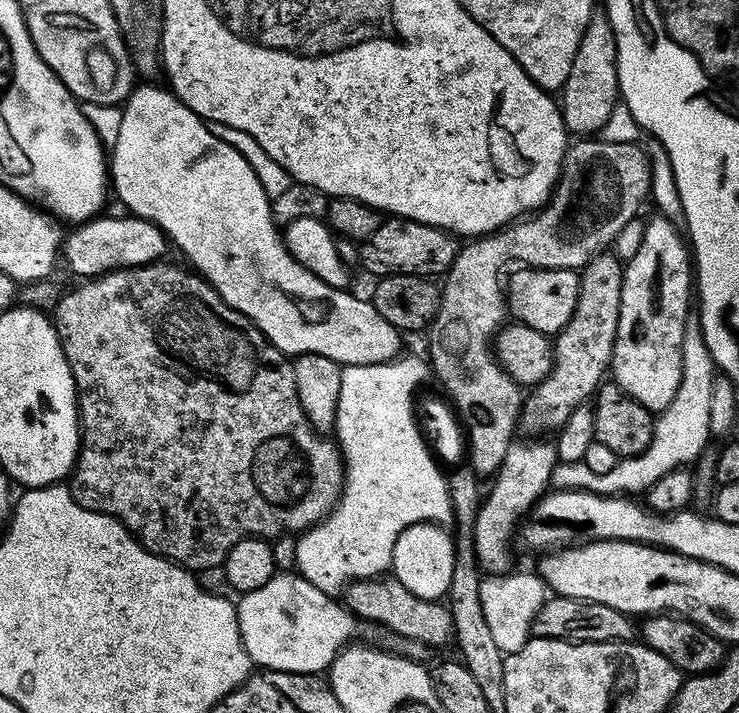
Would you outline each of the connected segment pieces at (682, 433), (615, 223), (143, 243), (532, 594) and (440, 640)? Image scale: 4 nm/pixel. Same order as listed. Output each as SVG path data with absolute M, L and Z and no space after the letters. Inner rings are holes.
M690 314L682 338L682 380L670 406L653 421L650 446L640 455L619 459L608 474L598 474L585 464L557 463L552 472L551 487L555 491L582 491L596 494L638 496L647 493L654 482L674 468L681 468L697 461L708 440L711 439L710 394L716 377L715 360L706 346L699 315ZM691 461L691 462L690 462Z
M601 138L577 139L564 154L560 177L548 203L531 218L513 222L503 229L499 239L505 254L512 260L521 260L521 265L530 268L583 269L592 257L599 256L615 241L626 222L637 219L639 212L636 211L643 206L644 199L649 199L652 191L651 162L647 151L640 147L639 143L610 142Z
M123 214L124 216L97 215L95 218L86 220L75 225L72 233L65 235L62 240L62 260L68 263L68 268L76 278L91 278L102 276L106 272L115 272L122 268L142 268L155 264L161 259L166 245L166 237L158 225L140 216Z
M535 571L511 574L488 574L480 582L482 614L486 616L486 626L490 626L490 635L502 653L517 652L532 636L534 614L542 610L550 595L544 580Z
M391 574L381 575L379 578L369 578L367 580L353 580L342 593L342 603L349 611L361 621L368 621L375 625L388 628L390 631L405 635L406 638L417 639L418 642L426 643L433 650L439 650L444 643L453 639L452 615L447 603L440 600L423 600L418 598L418 594L410 594L402 582L398 582Z

